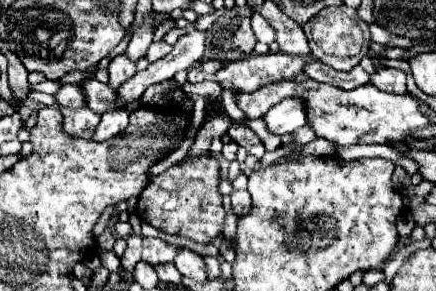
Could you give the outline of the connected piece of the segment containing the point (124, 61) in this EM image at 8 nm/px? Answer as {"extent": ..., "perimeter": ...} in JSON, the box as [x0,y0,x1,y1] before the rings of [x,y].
{"extent":[108,53,136,89],"perimeter":[[[124,53],[116,55],[108,65],[108,73],[110,73],[112,89],[118,89],[124,81],[128,81],[136,73],[136,63],[128,61],[128,57],[124,57]]]}

